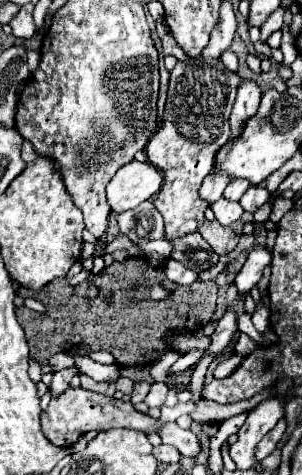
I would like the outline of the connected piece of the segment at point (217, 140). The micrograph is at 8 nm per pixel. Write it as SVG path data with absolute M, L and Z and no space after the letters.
M197 56L179 60L169 74L169 92L161 124L145 148L147 160L163 176L161 190L153 196L153 204L165 220L167 238L197 232L199 224L205 220L203 212L209 204L199 196L199 186L213 170L217 150L231 136L227 120L239 84L239 74L227 70L217 58L205 60L203 56Z

